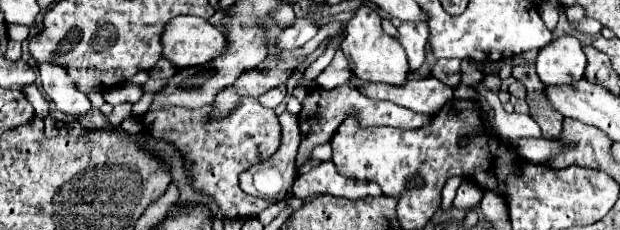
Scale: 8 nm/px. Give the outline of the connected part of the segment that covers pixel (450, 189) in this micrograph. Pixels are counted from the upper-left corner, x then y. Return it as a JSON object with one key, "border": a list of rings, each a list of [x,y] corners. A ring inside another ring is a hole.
{"border":[[[454,176],[450,182],[446,182],[446,186],[444,186],[444,190],[442,190],[442,208],[444,208],[444,210],[452,206],[452,202],[454,202],[454,196],[456,196],[456,190],[458,190],[460,182],[462,182],[462,178],[460,178],[460,176]]]}

